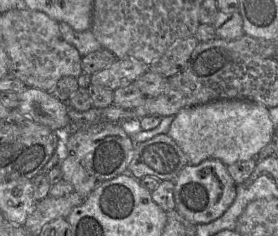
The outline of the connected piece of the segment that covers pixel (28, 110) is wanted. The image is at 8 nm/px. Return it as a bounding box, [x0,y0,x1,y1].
[17,87,70,132]

